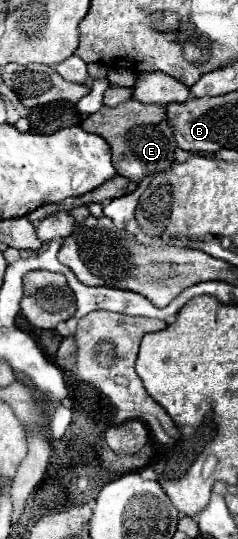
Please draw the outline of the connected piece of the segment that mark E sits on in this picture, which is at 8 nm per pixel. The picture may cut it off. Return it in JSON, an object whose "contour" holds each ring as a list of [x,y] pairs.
{"contour":[[[132,98],[116,108],[102,106],[98,112],[90,114],[80,126],[92,134],[102,136],[108,142],[116,172],[132,182],[140,182],[144,176],[164,172],[174,164],[176,142],[172,130],[166,124],[164,106],[142,104]]]}

